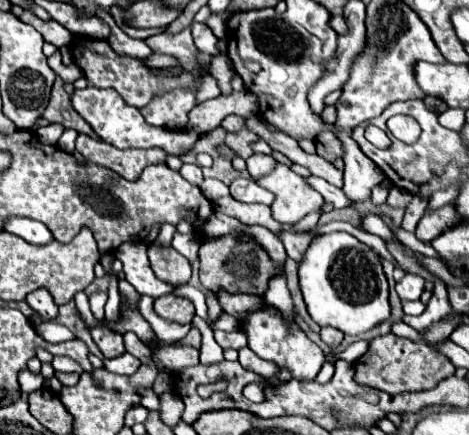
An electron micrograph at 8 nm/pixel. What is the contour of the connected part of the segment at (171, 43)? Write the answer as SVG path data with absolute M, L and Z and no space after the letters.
M184 28L182 32L178 34L158 34L158 36L152 36L146 40L146 44L154 50L154 52L160 52L160 54L168 54L168 56L174 56L180 60L180 66L192 72L196 75L198 72L197 57L198 50L192 42L192 36L190 36L190 28Z

